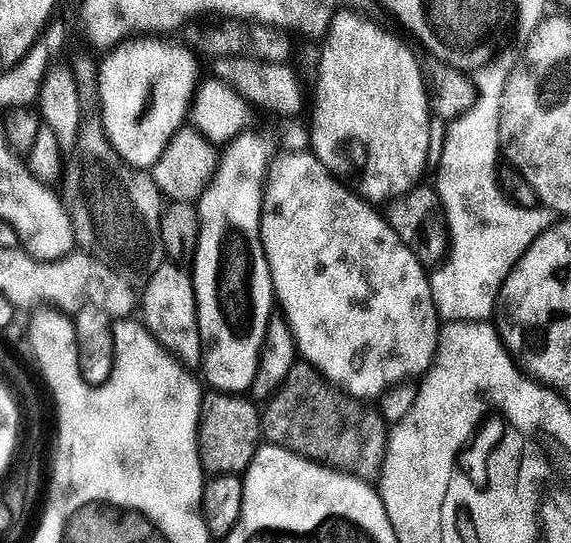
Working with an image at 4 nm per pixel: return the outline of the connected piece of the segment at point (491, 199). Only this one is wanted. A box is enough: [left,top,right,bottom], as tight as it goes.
[431,74,553,322]

